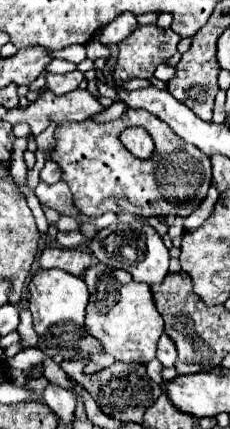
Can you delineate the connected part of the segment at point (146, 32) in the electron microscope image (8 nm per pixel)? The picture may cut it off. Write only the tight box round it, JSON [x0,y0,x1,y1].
[114,25,180,79]

